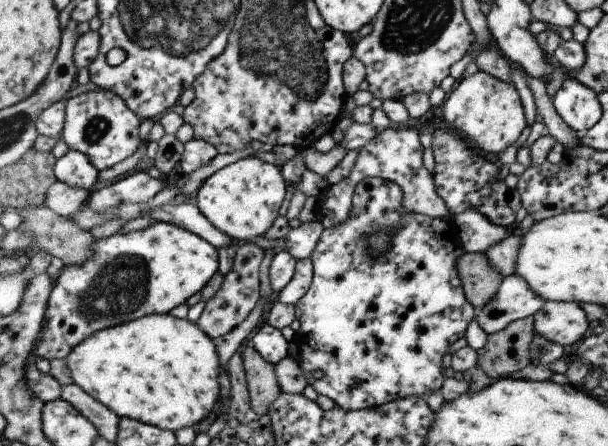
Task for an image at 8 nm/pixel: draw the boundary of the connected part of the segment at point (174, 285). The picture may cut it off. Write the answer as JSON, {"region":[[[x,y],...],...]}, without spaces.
{"region":[[[157,222],[144,230],[119,232],[99,238],[93,245],[93,257],[84,264],[65,266],[53,286],[44,319],[44,330],[34,348],[37,358],[65,360],[84,340],[107,328],[117,327],[153,314],[167,314],[193,295],[220,271],[220,254],[205,238],[171,222]]]}

